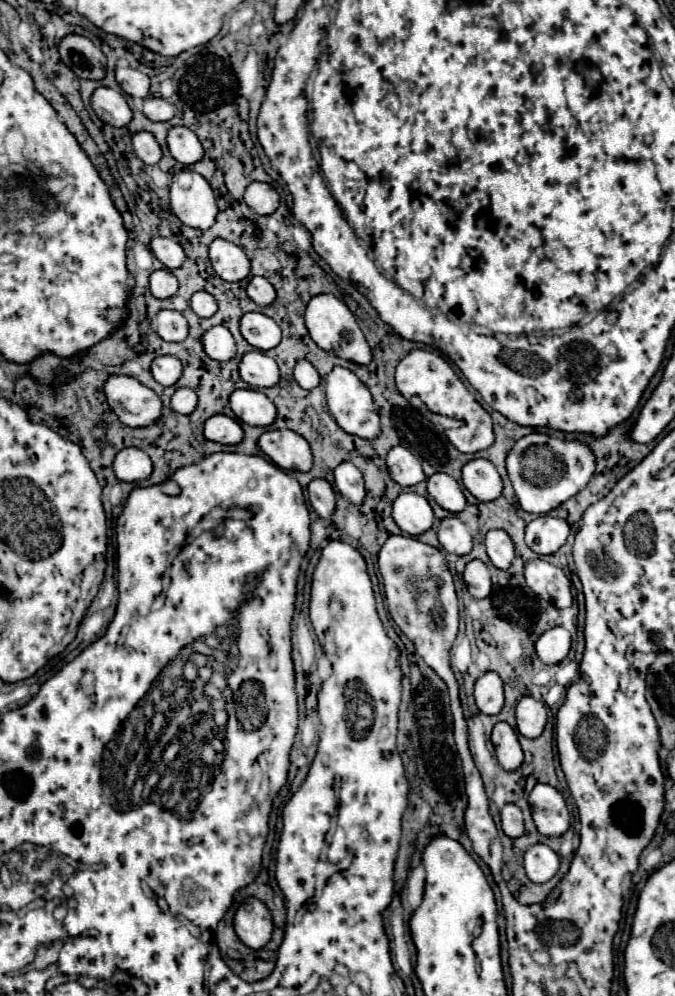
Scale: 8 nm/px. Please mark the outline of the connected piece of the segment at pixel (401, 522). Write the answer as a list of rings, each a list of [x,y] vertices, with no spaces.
[[[401,492],[393,502],[393,520],[403,532],[419,536],[431,528],[435,516],[427,498],[415,492]]]

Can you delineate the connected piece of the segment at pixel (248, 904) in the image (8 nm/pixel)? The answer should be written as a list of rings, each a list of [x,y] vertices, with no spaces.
[[[249,896],[235,910],[233,928],[235,928],[235,932],[237,932],[237,936],[241,938],[243,944],[247,944],[249,948],[259,950],[271,938],[271,932],[273,932],[271,914],[261,900]]]

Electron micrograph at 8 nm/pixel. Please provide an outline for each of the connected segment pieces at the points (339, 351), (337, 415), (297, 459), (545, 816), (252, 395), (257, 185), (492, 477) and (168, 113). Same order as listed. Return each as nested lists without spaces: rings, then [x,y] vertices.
[[[317,294],[309,300],[309,306],[305,310],[305,326],[313,338],[313,342],[327,350],[327,352],[335,352],[341,358],[353,360],[355,364],[369,364],[371,360],[371,350],[369,344],[365,342],[365,336],[361,332],[361,328],[355,322],[355,316],[349,312],[349,308],[345,306],[343,300],[339,300],[333,294]]]
[[[335,366],[327,374],[327,378],[325,378],[325,394],[327,394],[327,406],[329,406],[331,416],[335,418],[335,422],[347,434],[367,438],[367,440],[371,440],[371,438],[375,438],[379,434],[381,426],[379,426],[379,416],[377,416],[371,392],[367,390],[367,386],[349,368]]]
[[[269,430],[259,436],[259,448],[283,470],[307,472],[311,468],[311,448],[293,430]]]
[[[537,784],[529,794],[533,820],[543,836],[561,836],[569,828],[569,810],[563,796],[549,784]]]
[[[253,388],[235,390],[229,396],[229,406],[233,414],[249,426],[269,426],[277,416],[275,404],[261,390]]]
[[[253,182],[247,186],[245,202],[255,214],[267,216],[279,208],[279,194],[265,182]]]
[[[475,458],[463,466],[463,484],[479,500],[491,502],[501,496],[501,476],[485,458]]]
[[[149,96],[143,100],[143,114],[149,118],[149,120],[157,120],[157,122],[167,122],[173,118],[175,114],[175,108],[163,100],[163,98],[155,98],[155,96]]]

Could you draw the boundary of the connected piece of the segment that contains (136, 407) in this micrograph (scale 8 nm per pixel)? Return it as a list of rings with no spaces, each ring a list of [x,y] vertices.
[[[107,376],[103,392],[107,396],[107,404],[125,426],[149,426],[161,416],[161,400],[157,398],[157,394],[133,376]]]

